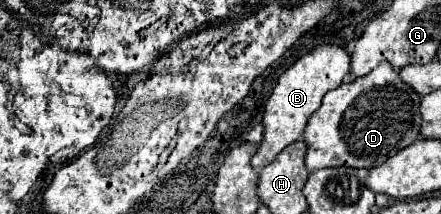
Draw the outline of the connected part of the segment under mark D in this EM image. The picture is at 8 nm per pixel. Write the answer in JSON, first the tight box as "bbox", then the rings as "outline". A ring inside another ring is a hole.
{"bbox":[304,62,422,172],"outline":[[[380,62],[370,74],[326,92],[322,106],[314,112],[304,132],[304,142],[308,144],[306,168],[310,172],[330,166],[372,170],[386,162],[420,136],[420,102],[422,96],[414,92],[388,62]]]}

